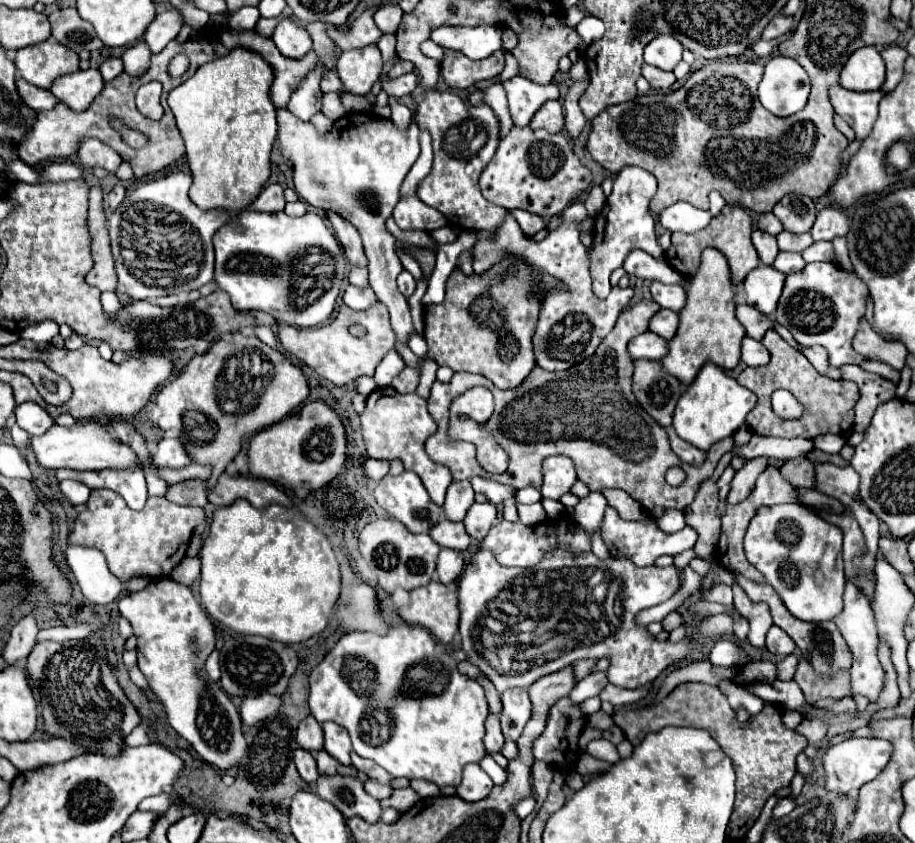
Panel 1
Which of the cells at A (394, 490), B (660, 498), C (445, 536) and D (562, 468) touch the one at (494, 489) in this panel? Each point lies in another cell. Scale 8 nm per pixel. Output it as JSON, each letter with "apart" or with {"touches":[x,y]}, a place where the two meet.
{"A":"apart","B":{"touches":[495,481]},"C":"apart","D":"apart"}

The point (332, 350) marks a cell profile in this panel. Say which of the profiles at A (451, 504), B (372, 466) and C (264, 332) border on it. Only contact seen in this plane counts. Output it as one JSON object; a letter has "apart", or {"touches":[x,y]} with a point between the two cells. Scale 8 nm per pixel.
{"A":"apart","B":"apart","C":{"touches":[276,337]}}

